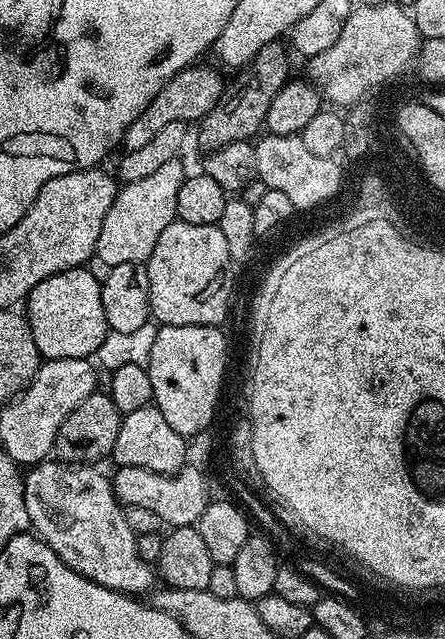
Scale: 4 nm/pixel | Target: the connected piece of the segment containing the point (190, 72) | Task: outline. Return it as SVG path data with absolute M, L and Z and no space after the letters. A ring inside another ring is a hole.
M193 64L182 72L178 72L164 85L162 92L158 92L158 96L154 96L154 100L150 100L150 104L146 104L146 108L137 116L134 124L130 124L130 128L126 128L122 143L125 151L142 148L161 128L166 128L166 124L199 123L200 119L210 112L210 108L214 108L220 103L220 99L226 93L226 82L220 79L219 72L221 73L221 71L219 69L211 70L208 66L200 65L204 64Z

